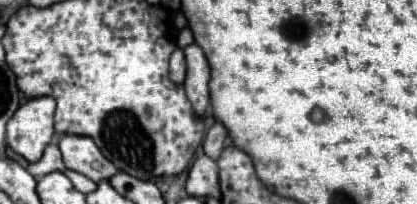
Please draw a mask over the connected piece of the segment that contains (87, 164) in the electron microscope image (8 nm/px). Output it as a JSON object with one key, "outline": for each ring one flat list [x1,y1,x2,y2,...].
{"outline":[[63,135,59,141,65,167,71,171,77,171,91,181,107,181,111,179,119,169,103,157,103,153,97,149,91,137,79,137,79,135]]}

